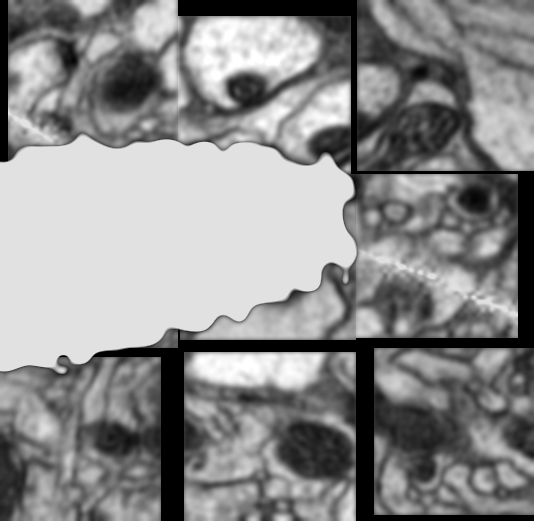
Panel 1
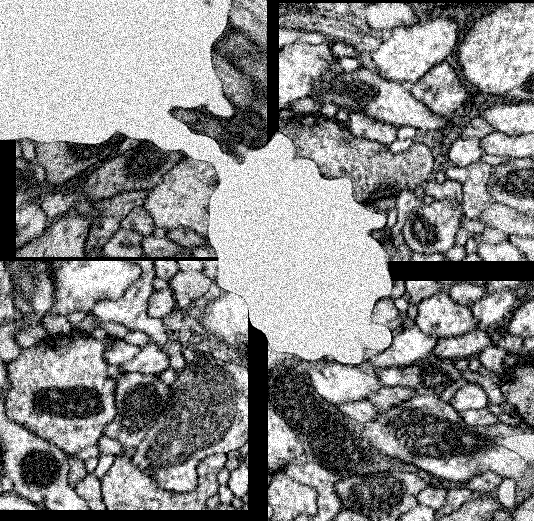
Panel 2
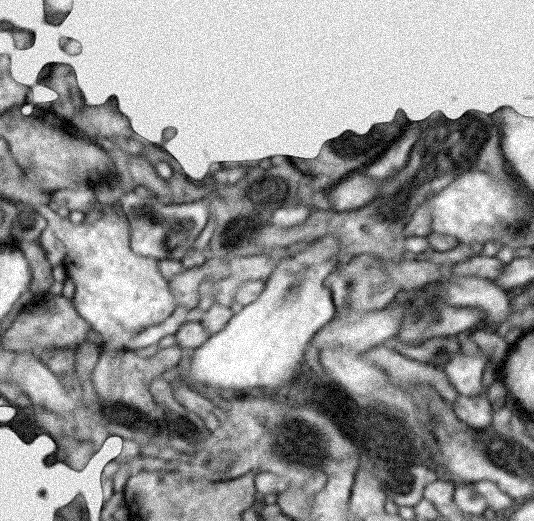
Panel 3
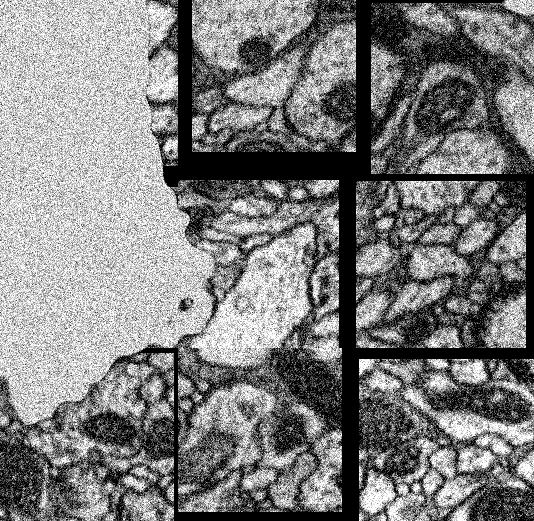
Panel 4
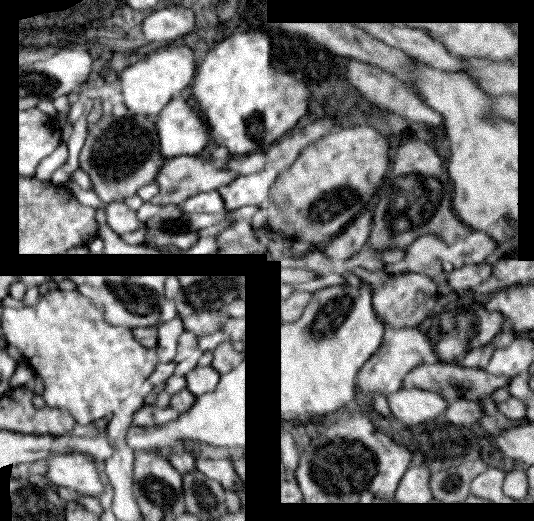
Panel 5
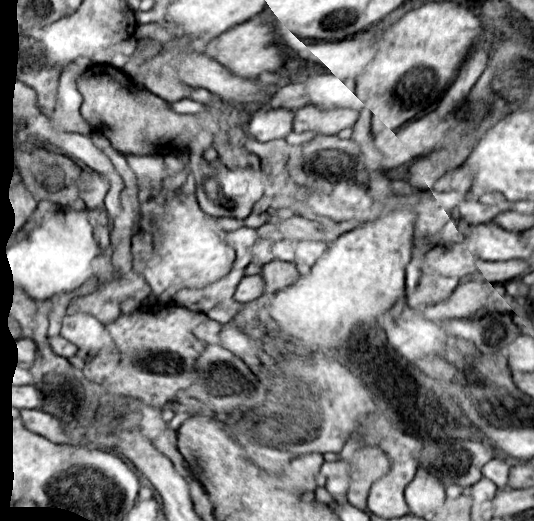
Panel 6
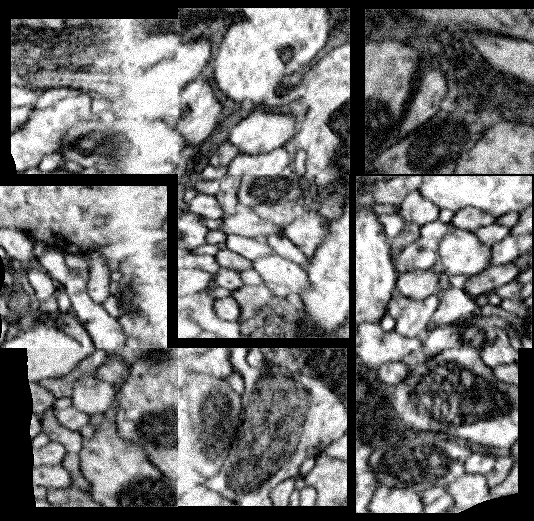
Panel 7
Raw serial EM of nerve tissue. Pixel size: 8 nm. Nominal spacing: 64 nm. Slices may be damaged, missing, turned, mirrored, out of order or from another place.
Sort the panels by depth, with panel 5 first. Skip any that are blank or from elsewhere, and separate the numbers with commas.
5, 1, 3, 4, 6, 2, 7

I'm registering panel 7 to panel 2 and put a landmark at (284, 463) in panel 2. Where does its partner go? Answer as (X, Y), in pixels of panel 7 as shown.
(329, 441)

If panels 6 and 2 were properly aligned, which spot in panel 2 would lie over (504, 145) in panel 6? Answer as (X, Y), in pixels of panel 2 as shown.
(181, 186)

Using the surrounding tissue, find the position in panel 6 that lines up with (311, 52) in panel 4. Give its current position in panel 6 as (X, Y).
(400, 27)

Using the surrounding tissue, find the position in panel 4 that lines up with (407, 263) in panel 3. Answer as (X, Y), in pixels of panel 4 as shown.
(383, 244)

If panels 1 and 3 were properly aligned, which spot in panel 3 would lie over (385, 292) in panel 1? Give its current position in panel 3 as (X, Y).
(397, 301)

